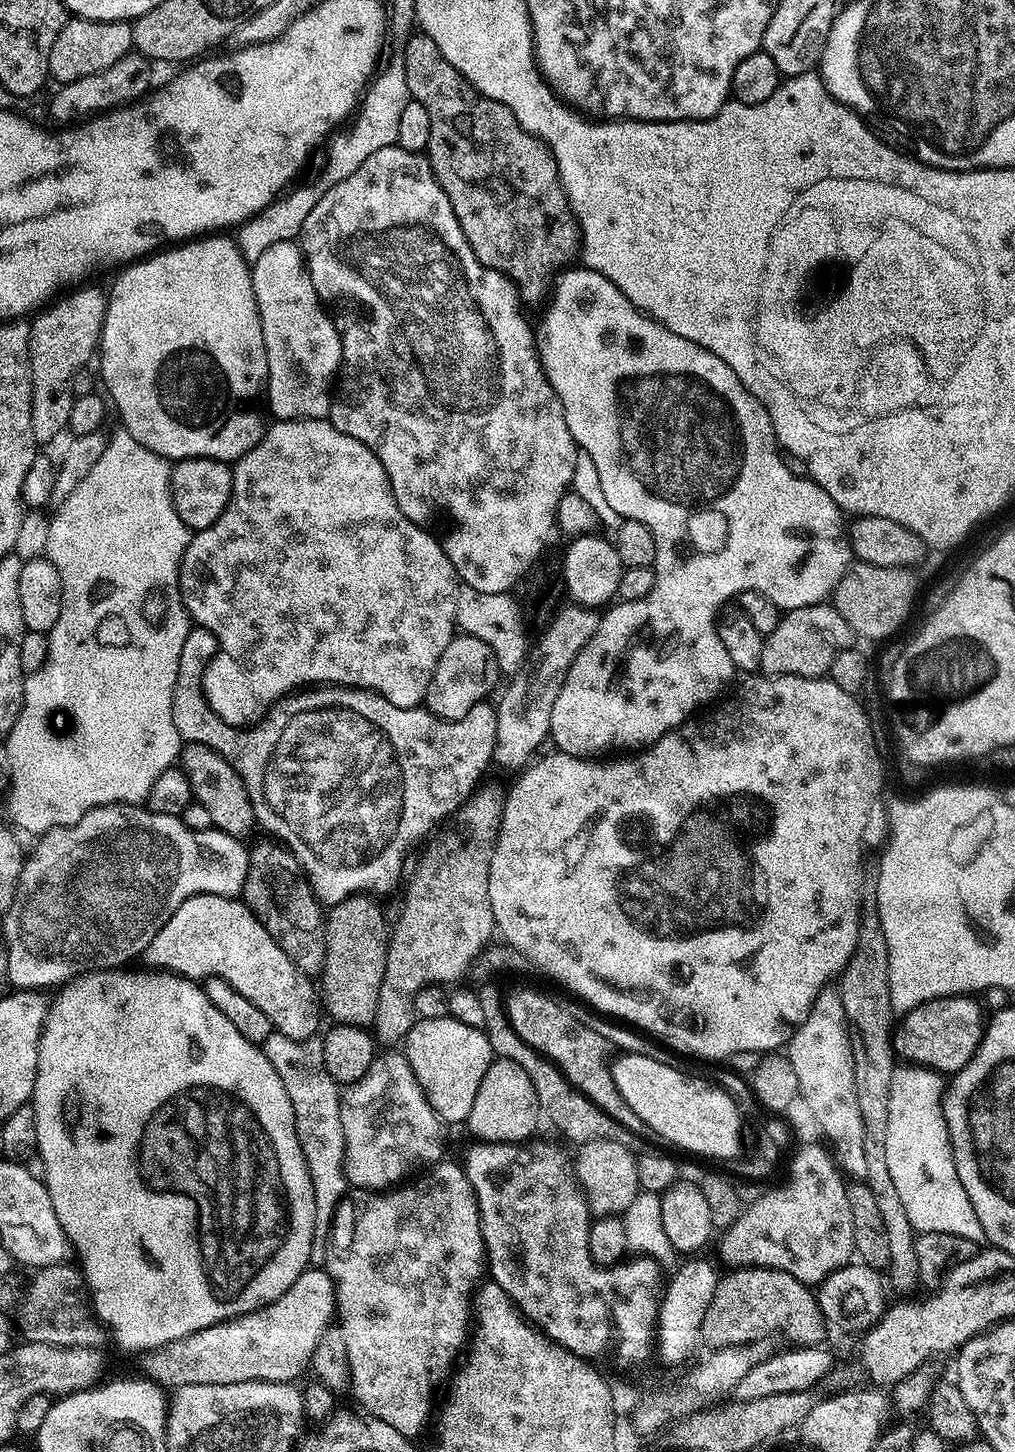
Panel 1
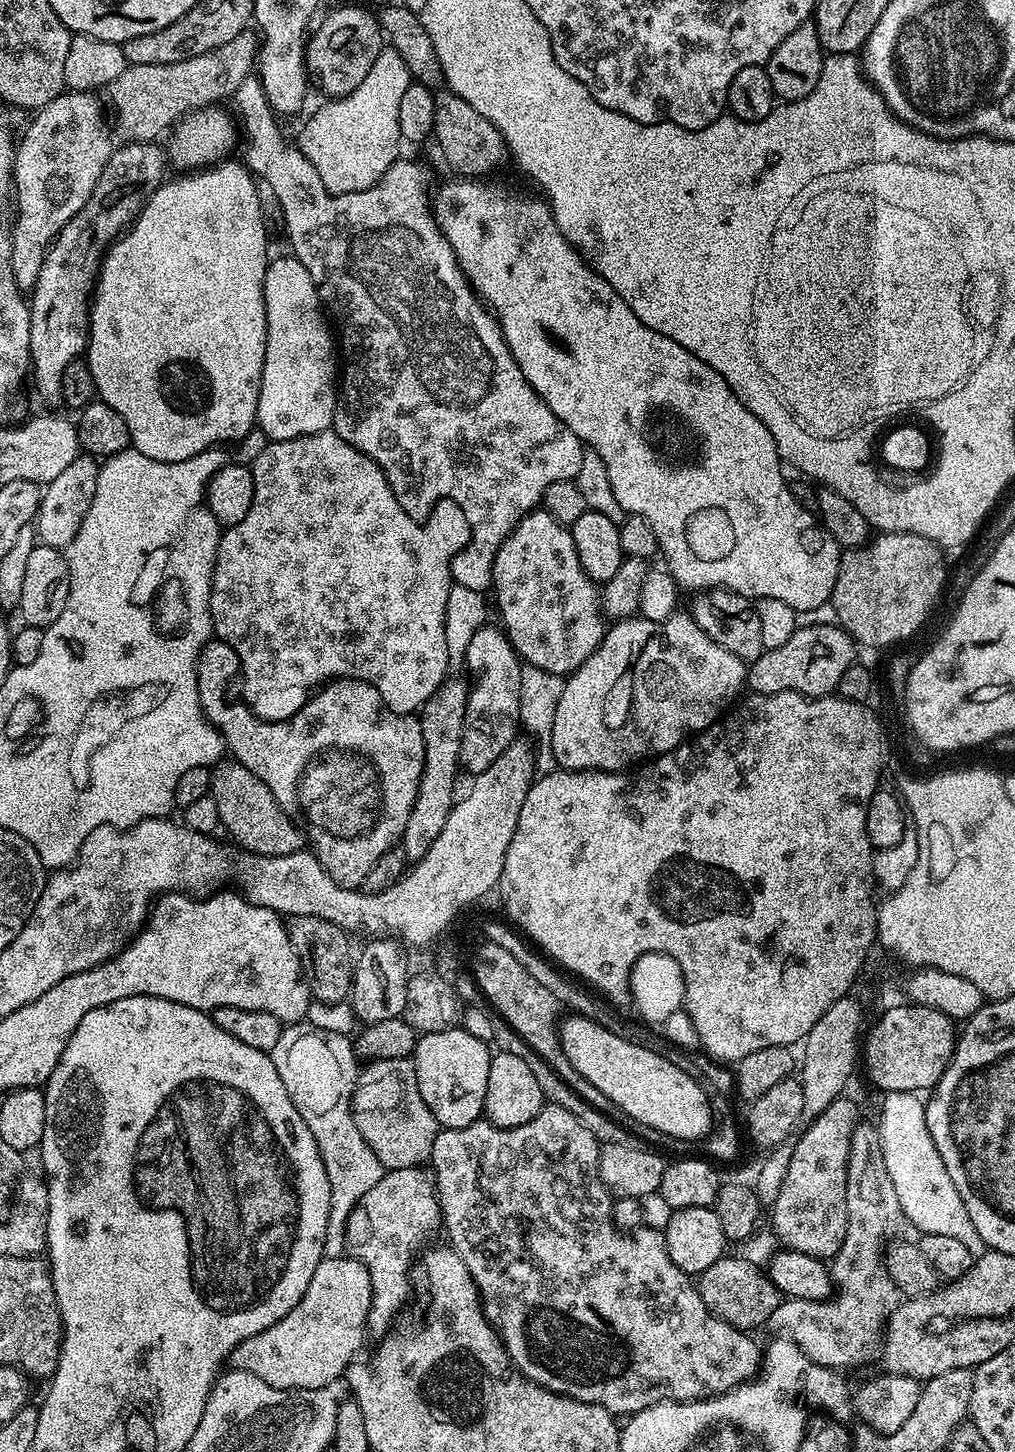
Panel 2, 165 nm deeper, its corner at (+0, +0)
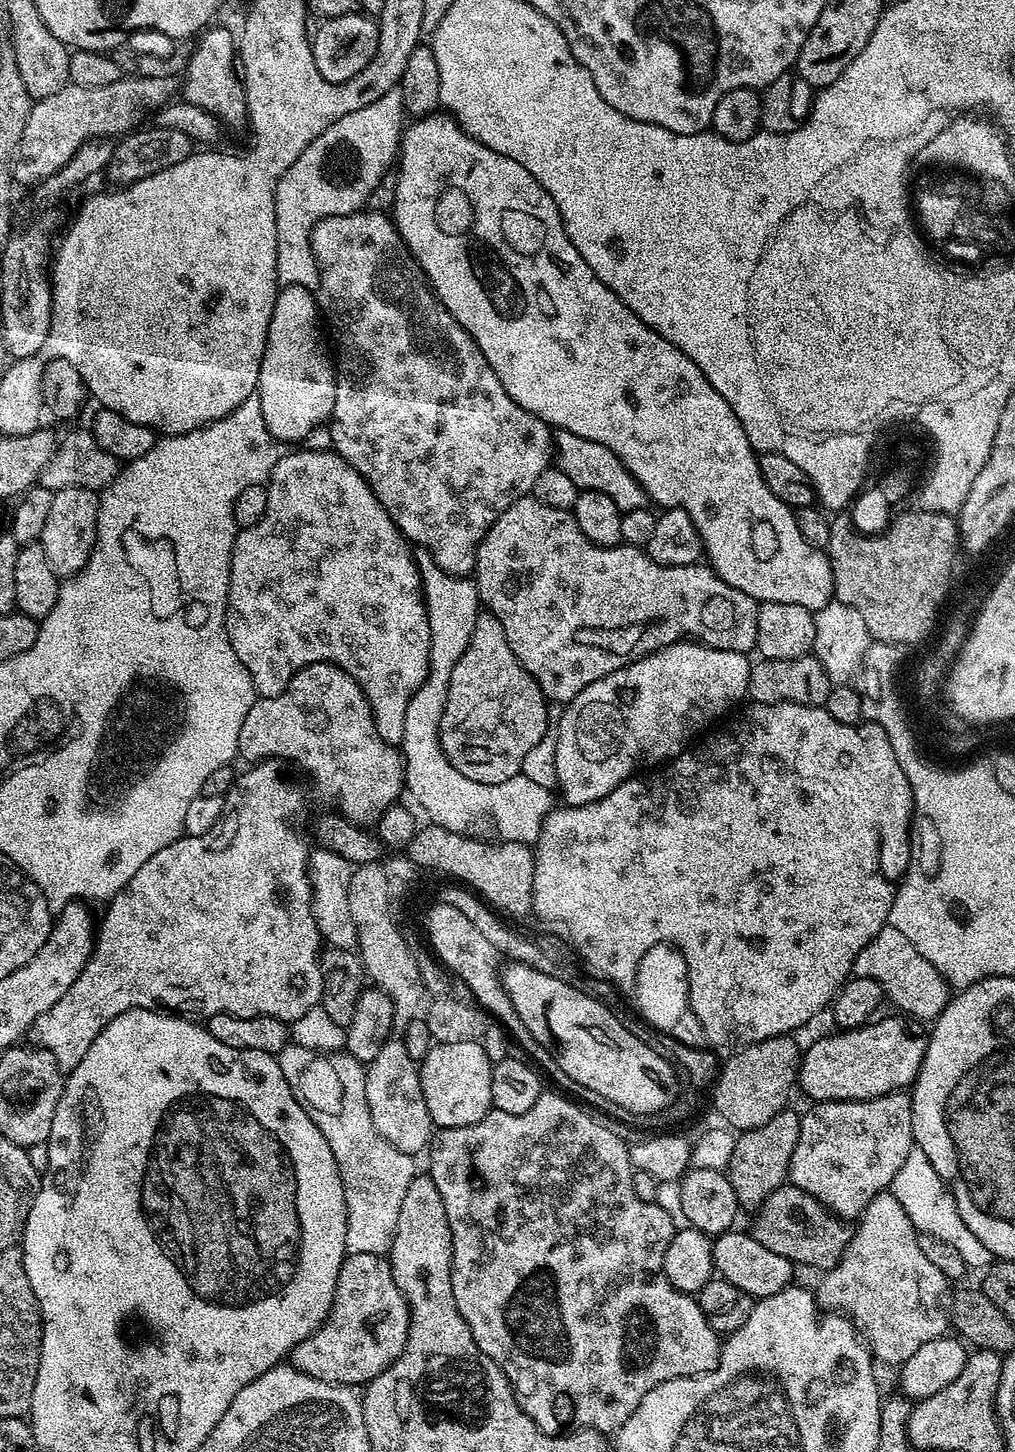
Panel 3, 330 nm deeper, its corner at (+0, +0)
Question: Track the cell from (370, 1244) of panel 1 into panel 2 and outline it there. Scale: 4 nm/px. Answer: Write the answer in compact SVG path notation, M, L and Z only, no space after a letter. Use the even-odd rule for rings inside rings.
M427 1167L393 1168L385 1171L378 1182L354 1206L348 1219L344 1246L347 1255L360 1260L370 1274L372 1305L368 1315L369 1333L376 1338L389 1331L392 1319L408 1300L412 1284L408 1275L412 1272L412 1259L421 1251L420 1243L431 1232L440 1232L442 1217L440 1199L436 1197L436 1177Z

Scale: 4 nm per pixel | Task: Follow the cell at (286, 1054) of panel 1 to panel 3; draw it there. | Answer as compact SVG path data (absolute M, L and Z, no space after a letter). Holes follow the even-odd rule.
M288 1043L279 1054L280 1069L290 1082L294 1098L310 1114L314 1126L322 1130L330 1150L334 1150L334 1162L338 1162L338 1174L344 1183L344 1197L348 1221L346 1222L346 1246L354 1254L385 1255L391 1249L394 1230L398 1226L398 1210L402 1210L402 1198L410 1182L418 1174L413 1153L398 1150L378 1134L374 1118L370 1118L370 1106L366 1102L366 1068L365 1065L349 1056L344 1050L338 1052L315 1052L306 1046Z

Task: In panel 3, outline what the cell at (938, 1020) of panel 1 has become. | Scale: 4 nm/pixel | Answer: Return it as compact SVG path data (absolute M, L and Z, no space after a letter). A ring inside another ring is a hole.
M900 1014L892 1015L896 1016L877 1024L867 1022L858 1028L836 1030L833 1036L824 1036L805 1047L800 1057L799 1091L804 1091L812 1102L869 1100L915 1085L928 1049L928 1036L920 1033L919 1023L909 1023Z

